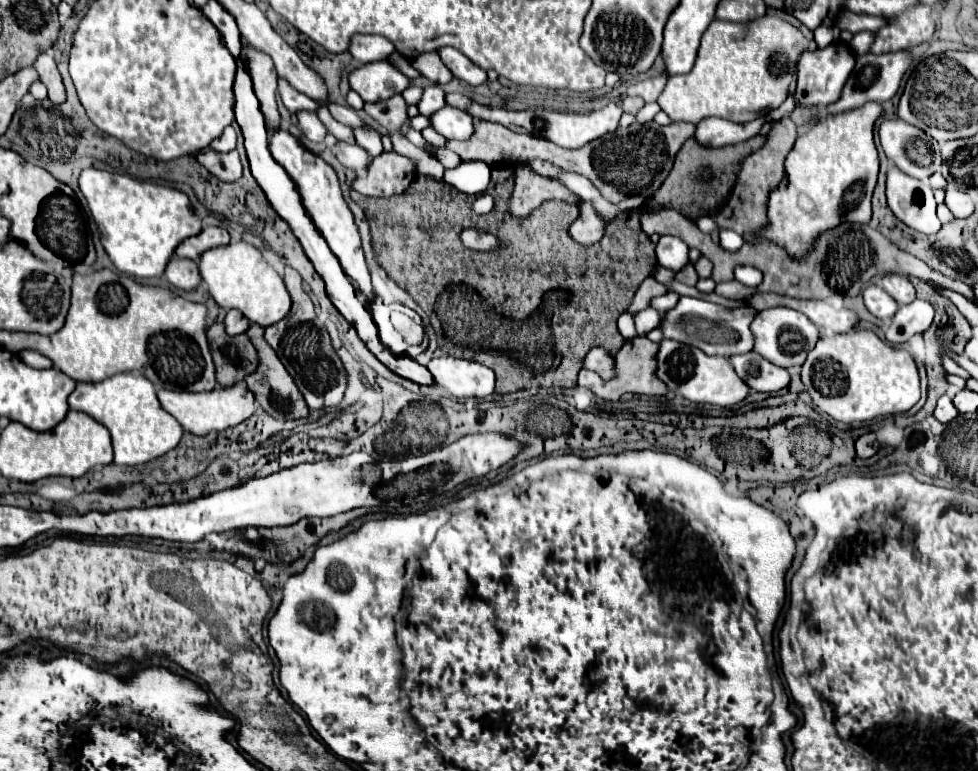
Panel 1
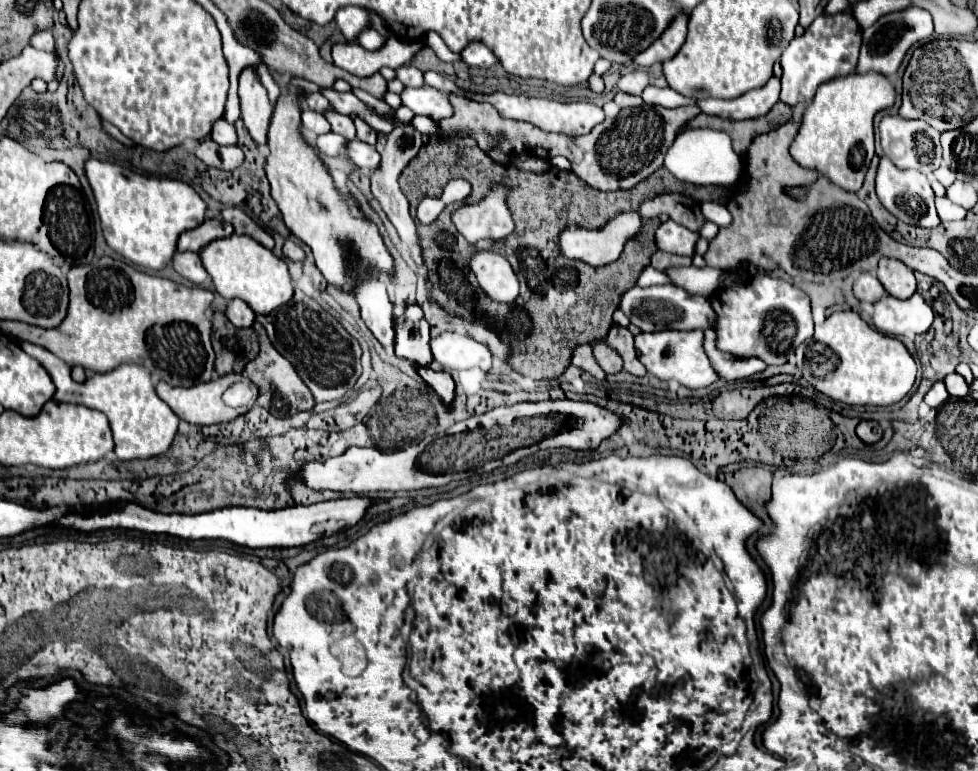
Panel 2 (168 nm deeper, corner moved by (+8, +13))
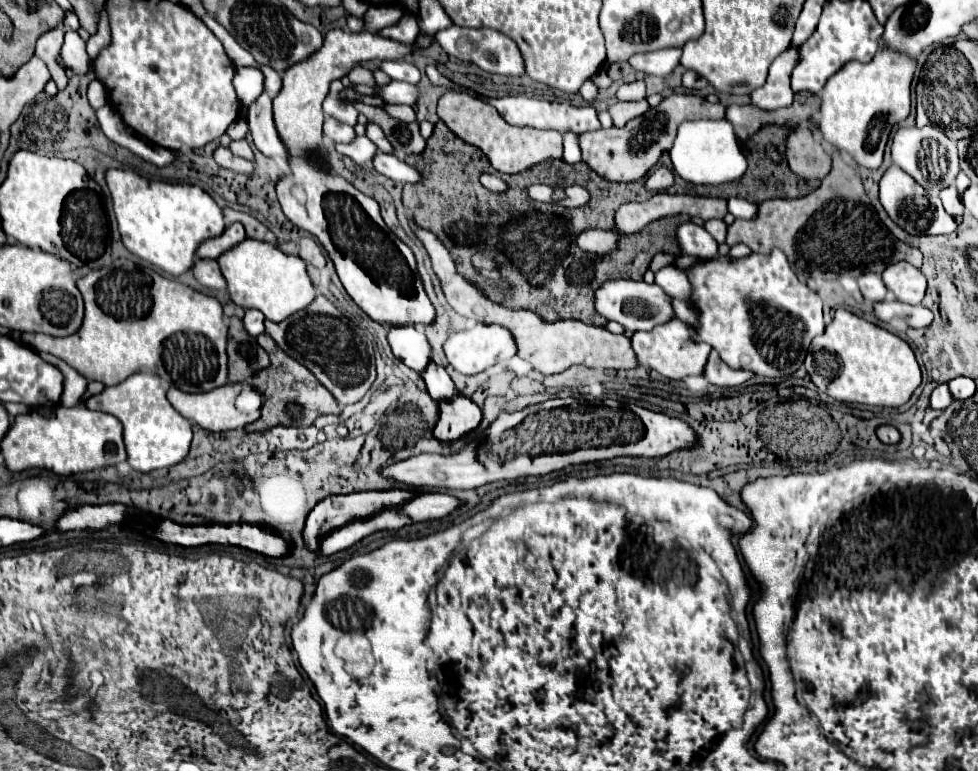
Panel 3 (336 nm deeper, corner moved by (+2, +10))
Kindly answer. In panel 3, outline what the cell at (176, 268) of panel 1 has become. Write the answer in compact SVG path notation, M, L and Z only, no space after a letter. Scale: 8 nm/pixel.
M195 259L195 265L193 265L193 275L195 279L203 285L203 287L211 287L211 289L223 289L225 287L225 279L219 271L219 265L217 261L211 261L211 259Z

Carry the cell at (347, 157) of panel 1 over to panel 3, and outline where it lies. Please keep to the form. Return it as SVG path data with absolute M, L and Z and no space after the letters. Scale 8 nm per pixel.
M379 151L373 157L373 169L379 175L393 179L393 181L399 181L399 183L417 183L421 179L413 167L409 167L403 159L399 159L393 153L381 153Z

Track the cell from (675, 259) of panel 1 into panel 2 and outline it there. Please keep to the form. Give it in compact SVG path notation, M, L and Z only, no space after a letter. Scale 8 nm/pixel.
M673 220L663 222L657 230L657 246L659 246L659 250L665 250L665 252L693 256L697 240L699 240L697 232L691 232L689 228L681 226Z

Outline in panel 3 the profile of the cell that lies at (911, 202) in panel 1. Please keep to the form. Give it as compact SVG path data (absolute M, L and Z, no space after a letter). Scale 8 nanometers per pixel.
M891 165L881 177L879 199L887 215L911 235L945 235L945 233L953 233L957 227L955 219L943 209L939 195L923 189L913 177L903 173L903 169L899 169L897 165Z

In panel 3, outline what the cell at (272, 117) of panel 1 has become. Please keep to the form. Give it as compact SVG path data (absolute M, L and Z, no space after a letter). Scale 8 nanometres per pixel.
M261 93L255 103L249 105L247 123L253 135L255 147L271 159L287 159L287 151L277 135L277 129L273 125L273 113L271 113L271 97L267 93Z

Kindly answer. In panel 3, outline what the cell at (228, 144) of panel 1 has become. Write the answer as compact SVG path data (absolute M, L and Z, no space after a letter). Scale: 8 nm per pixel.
M239 139L239 141L231 141L231 143L229 143L229 149L231 149L235 155L239 155L239 157L245 157L245 159L253 161L253 153L251 153L251 147L247 145L247 141L245 141L245 139Z

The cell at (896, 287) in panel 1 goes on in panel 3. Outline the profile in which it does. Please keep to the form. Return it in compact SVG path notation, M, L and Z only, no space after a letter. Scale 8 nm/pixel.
M899 261L899 263L889 265L883 271L883 281L885 281L887 289L893 291L893 295L899 301L911 303L911 305L921 303L925 289L927 289L927 281L925 281L923 273L907 261Z

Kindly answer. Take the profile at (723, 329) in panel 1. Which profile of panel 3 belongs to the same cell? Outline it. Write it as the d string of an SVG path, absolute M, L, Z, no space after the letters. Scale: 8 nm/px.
M615 279L603 283L595 293L595 307L597 311L607 317L609 321L617 321L625 325L627 331L651 331L657 325L663 325L675 317L671 297L659 285L647 285L645 281L631 281L631 279Z

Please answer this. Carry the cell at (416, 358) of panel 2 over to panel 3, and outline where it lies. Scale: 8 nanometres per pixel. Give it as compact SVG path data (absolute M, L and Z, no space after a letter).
M433 359L427 363L427 369L421 373L421 377L429 389L429 395L435 401L447 401L455 395L455 385L453 385L451 377L447 375L445 367L437 365Z

